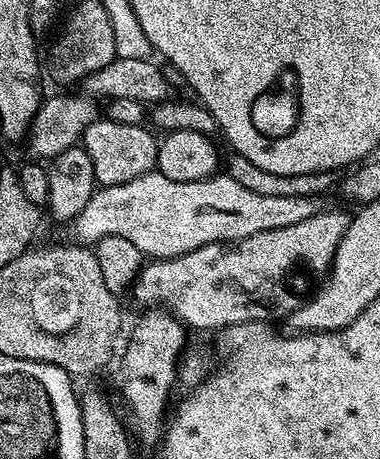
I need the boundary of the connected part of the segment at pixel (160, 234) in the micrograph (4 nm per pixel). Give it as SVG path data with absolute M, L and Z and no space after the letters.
M151 171L136 179L128 179L128 183L95 188L92 199L88 199L88 207L74 218L72 228L78 232L79 242L96 243L108 235L120 235L120 239L129 239L147 258L161 259L188 255L188 251L196 251L205 245L233 243L276 227L292 227L292 223L300 223L300 219L316 215L320 211L318 203L313 197L300 195L256 195L256 191L240 187L236 179L225 175L213 175L198 182L177 182Z

